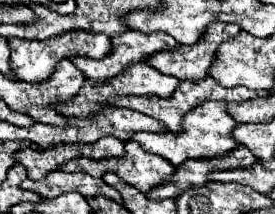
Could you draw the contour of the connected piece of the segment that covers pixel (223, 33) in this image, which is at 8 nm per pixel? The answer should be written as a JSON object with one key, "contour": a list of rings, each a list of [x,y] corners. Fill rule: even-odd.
{"contour":[[[211,23],[207,35],[203,35],[203,39],[199,39],[195,47],[179,45],[175,49],[159,51],[157,55],[151,55],[151,61],[147,61],[147,65],[155,67],[159,73],[173,75],[177,79],[189,79],[189,81],[205,79],[207,69],[215,57],[217,45],[235,37],[239,31],[241,31],[239,25]]]}

